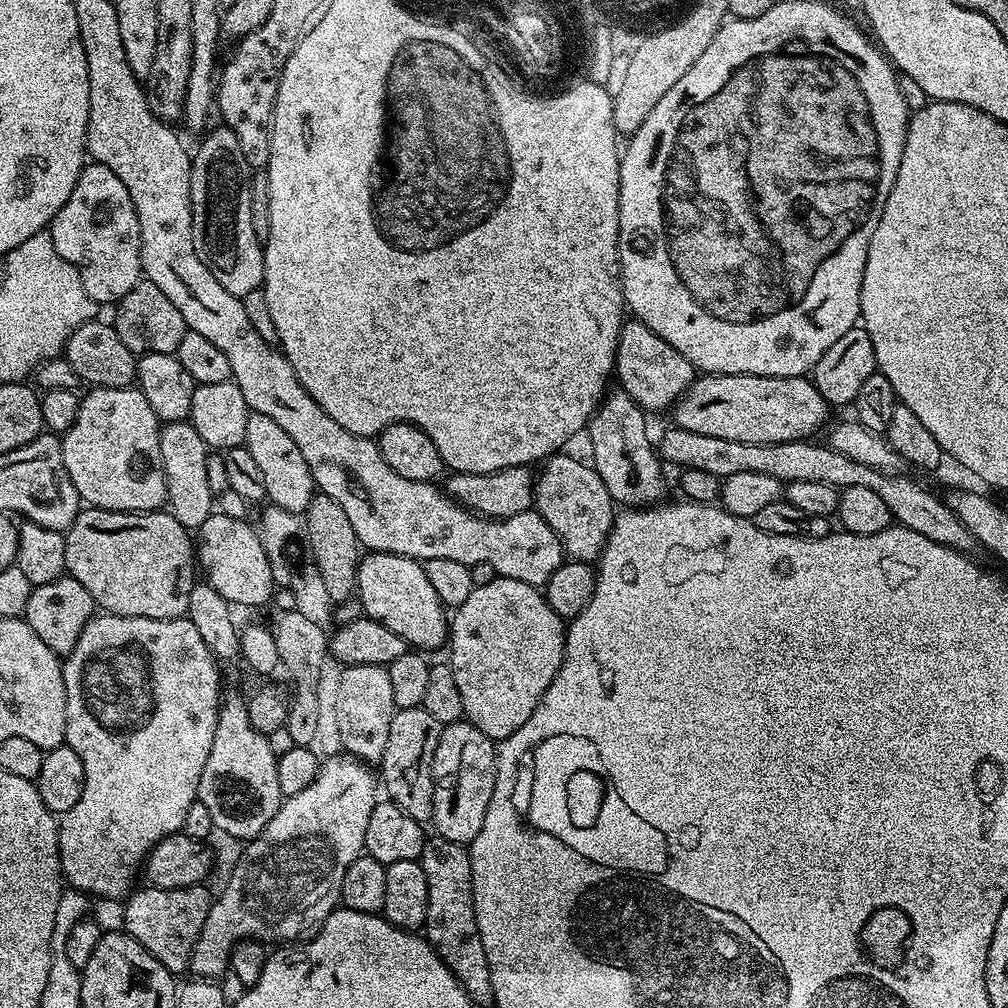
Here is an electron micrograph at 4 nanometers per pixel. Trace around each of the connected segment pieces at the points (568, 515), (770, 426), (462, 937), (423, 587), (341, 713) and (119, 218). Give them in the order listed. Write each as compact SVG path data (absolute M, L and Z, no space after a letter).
M557 454L543 461L541 472L536 476L534 508L558 534L560 544L568 560L596 562L604 550L608 535L612 533L612 523L616 520L617 509L606 482L596 472L591 463L583 464L572 456Z
M700 374L676 401L675 412L675 427L690 430L694 434L710 434L710 438L727 438L729 442L773 444L815 437L815 432L829 423L830 406L807 375Z
M433 835L425 839L419 862L426 874L428 887L423 935L477 1005L491 1005L490 962L486 962L482 934L478 934L472 889L472 857L469 849L458 842L450 842L446 838Z
M368 552L356 571L356 592L364 607L363 615L394 630L394 634L401 636L413 649L445 647L450 631L450 616L421 561L398 554Z
M350 664L343 669L336 684L336 728L340 731L343 751L365 762L379 762L386 754L390 718L396 713L390 674L383 664Z
M95 162L85 163L74 190L70 190L70 198L66 198L66 206L62 206L62 210L58 210L58 214L52 219L50 231L54 250L58 250L58 254L62 254L66 262L75 266L82 278L82 286L86 286L86 294L94 298L96 305L115 305L123 296L130 294L136 284L141 283L138 214L134 210L134 202L130 202L130 190L122 186L122 181L118 174L114 174L114 170Z

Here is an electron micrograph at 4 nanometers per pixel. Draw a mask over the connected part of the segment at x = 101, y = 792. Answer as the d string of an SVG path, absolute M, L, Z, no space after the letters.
M96 614L82 630L74 650L63 657L64 685L66 686L66 734L64 744L82 758L84 785L82 798L70 806L59 817L58 850L60 851L60 870L63 879L71 887L86 892L93 897L105 896L108 900L123 901L133 891L137 883L136 875L141 875L148 853L162 838L172 836L183 829L186 814L190 806L198 798L202 766L206 766L206 758L210 758L210 746L214 746L214 730L218 726L218 714L222 699L220 688L221 665L216 663L206 642L202 642L202 634L194 630L194 622L186 618L178 620L155 620L154 618L134 618L133 616L113 616Z

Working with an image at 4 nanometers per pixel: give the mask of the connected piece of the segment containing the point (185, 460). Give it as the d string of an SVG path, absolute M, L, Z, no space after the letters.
M188 420L164 424L160 430L162 470L166 478L167 507L174 518L186 529L199 530L202 522L214 511L214 493L206 483L206 462L210 449Z

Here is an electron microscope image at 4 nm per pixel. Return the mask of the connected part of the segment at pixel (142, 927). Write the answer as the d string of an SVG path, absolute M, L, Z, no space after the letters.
M195 884L189 888L143 887L137 887L123 901L123 931L133 936L151 956L158 958L158 962L162 962L162 966L166 966L168 972L187 973L192 951L198 942L198 934L202 934L202 926L206 922L209 910L212 909L213 897L208 896L204 884Z

